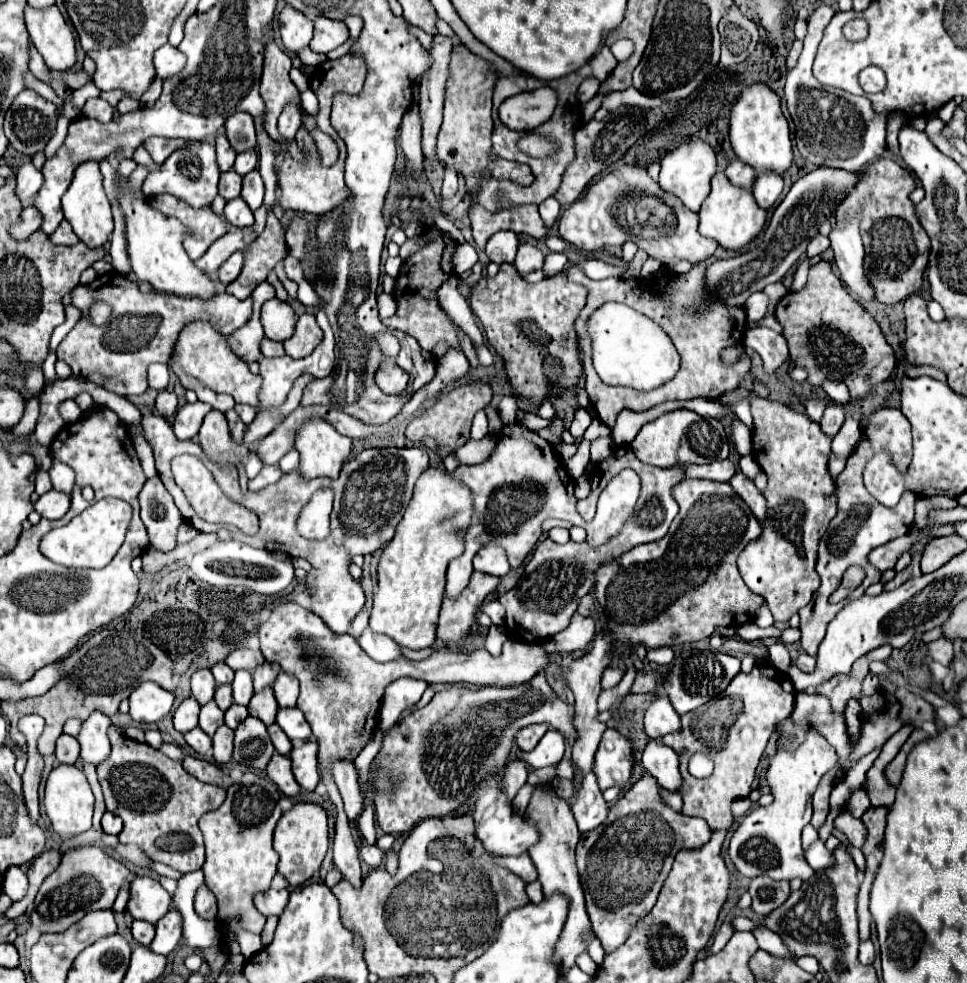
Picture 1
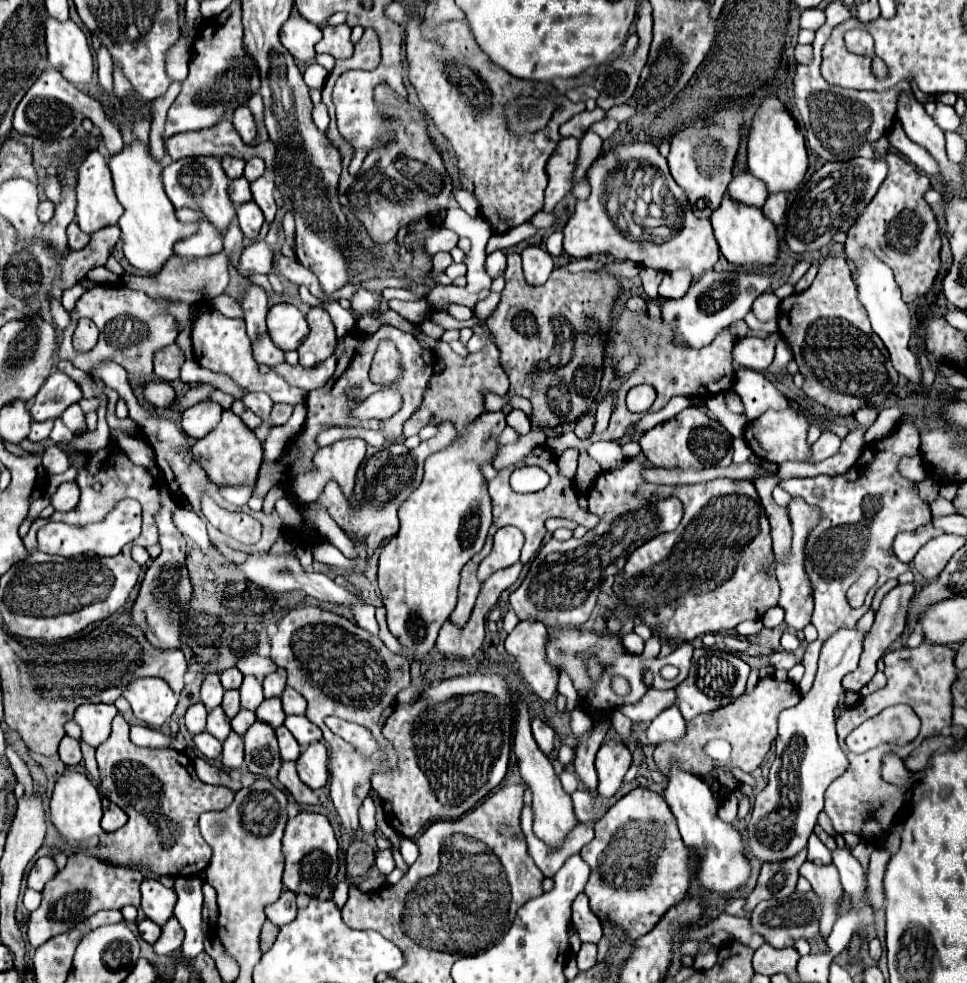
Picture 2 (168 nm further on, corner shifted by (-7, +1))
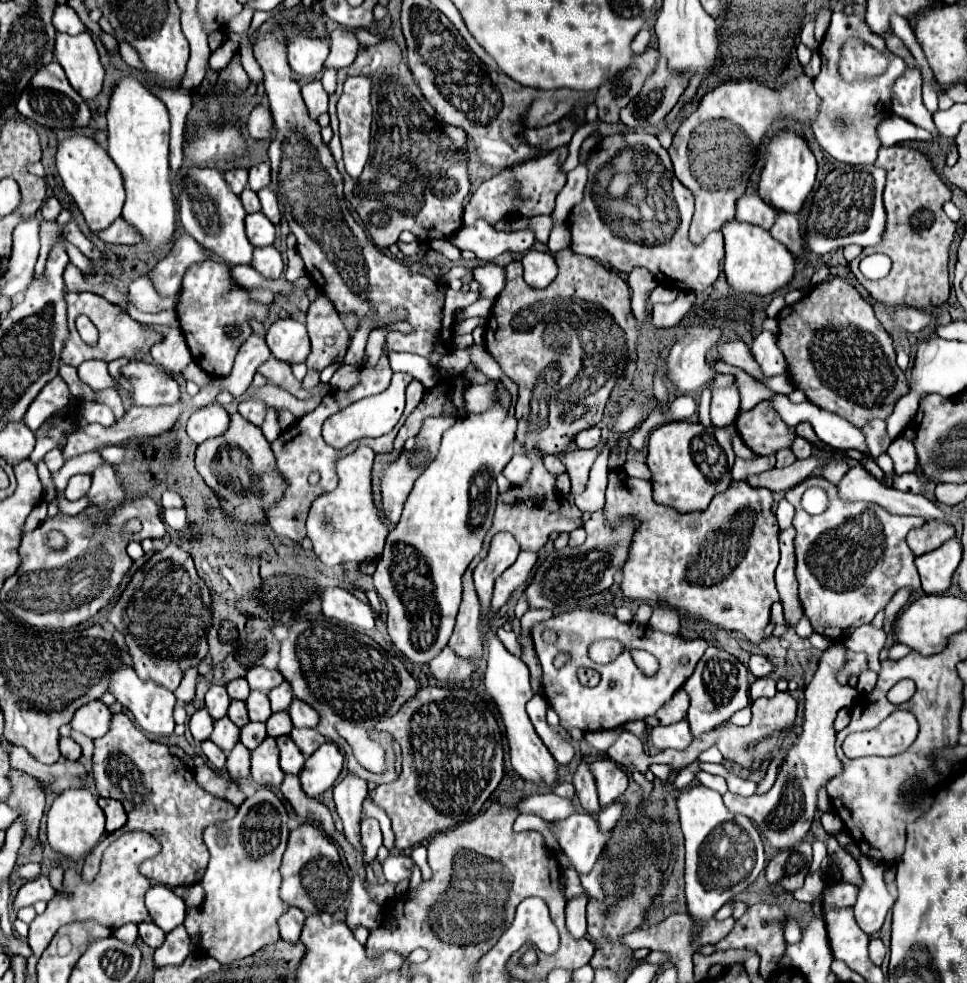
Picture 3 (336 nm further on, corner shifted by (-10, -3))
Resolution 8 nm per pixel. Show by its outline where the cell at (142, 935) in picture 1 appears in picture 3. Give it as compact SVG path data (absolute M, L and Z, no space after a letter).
M144 921L144 923L140 923L138 929L140 929L140 937L142 937L142 941L144 941L148 947L156 949L156 947L160 947L160 945L164 943L166 933L164 933L160 927L156 927L152 921Z

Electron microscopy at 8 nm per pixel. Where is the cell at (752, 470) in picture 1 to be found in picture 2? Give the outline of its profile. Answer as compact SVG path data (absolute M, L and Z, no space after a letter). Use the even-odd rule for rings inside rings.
M903 417L893 433L873 443L867 443L859 461L847 473L835 477L817 475L811 479L799 479L799 477L779 479L779 487L783 487L791 495L803 497L805 501L817 505L823 513L819 525L811 531L805 545L805 557L807 557L805 569L813 583L813 599L815 599L815 611L811 623L817 627L819 637L813 643L809 643L803 655L805 675L799 683L801 695L805 695L813 685L823 641L841 627L853 627L871 607L875 591L867 593L867 599L859 609L849 607L845 599L847 589L857 581L861 571L865 567L875 567L879 571L877 587L881 587L885 581L897 579L901 573L909 569L909 565L901 563L899 559L895 559L895 555L891 555L891 543L897 533L913 531L919 525L931 523L931 511L929 505L919 497L915 481L905 479L899 473L897 465L901 457L913 457L918 453L919 429L911 419ZM819 487L823 491L823 497L817 497L813 493Z

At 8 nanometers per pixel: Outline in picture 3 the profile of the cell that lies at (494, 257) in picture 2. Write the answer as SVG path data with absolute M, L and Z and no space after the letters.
M484 263L474 269L474 279L480 283L482 299L496 299L504 289L504 269L496 263Z

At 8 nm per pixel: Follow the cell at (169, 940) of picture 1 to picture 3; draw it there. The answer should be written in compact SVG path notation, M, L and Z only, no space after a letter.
M184 925L176 927L174 931L170 931L166 935L166 941L162 947L156 949L154 953L154 963L156 967L164 967L164 965L180 965L184 963L184 959L190 955L190 935L186 933Z

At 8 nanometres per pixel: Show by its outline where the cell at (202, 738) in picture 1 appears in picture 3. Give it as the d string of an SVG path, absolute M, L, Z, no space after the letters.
M204 741L204 743L202 743L202 751L204 751L204 755L208 757L208 761L210 761L216 769L224 769L224 765L226 765L226 755L224 755L224 751L222 751L218 745L214 745L212 741Z

